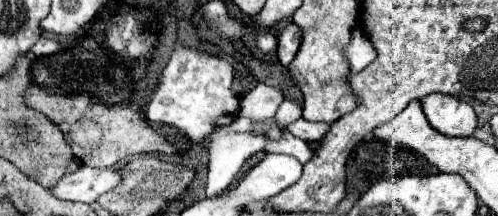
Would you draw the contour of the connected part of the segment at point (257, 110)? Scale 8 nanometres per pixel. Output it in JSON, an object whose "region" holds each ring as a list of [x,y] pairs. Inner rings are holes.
{"region":[[[257,84],[241,102],[239,102],[239,116],[251,118],[253,122],[263,122],[275,116],[279,104],[283,102],[283,94],[277,88],[267,84]]]}

